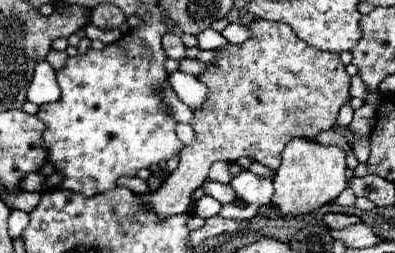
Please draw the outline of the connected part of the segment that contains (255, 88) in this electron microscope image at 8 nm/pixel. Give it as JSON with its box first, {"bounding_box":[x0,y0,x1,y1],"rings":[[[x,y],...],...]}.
{"bounding_box":[144,20,350,218],"rings":[[[254,20],[248,24],[248,30],[252,38],[248,38],[238,46],[226,44],[218,48],[216,58],[206,64],[202,74],[198,74],[198,80],[208,86],[208,96],[206,96],[206,106],[202,106],[202,110],[194,110],[194,118],[190,122],[196,140],[190,146],[182,148],[180,164],[164,180],[164,184],[156,192],[148,192],[144,196],[144,200],[150,202],[154,210],[160,214],[160,218],[186,212],[192,206],[192,194],[196,188],[200,188],[206,182],[212,162],[216,160],[236,162],[238,158],[248,156],[252,160],[266,164],[272,170],[278,170],[280,154],[288,138],[316,140],[316,136],[322,130],[334,126],[338,110],[350,102],[350,94],[348,94],[350,76],[346,74],[338,54],[312,48],[310,44],[302,42],[292,32],[290,26],[280,22]]]}

